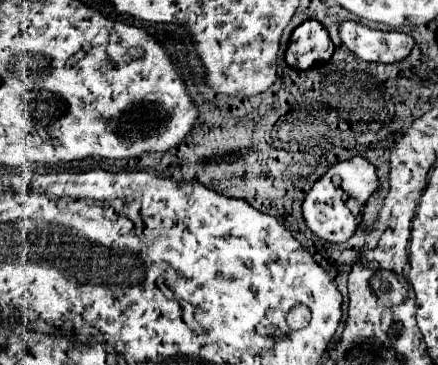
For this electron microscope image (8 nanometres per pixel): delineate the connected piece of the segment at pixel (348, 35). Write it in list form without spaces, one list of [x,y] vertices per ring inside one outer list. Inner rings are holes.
[[[344,20],[338,28],[344,46],[366,62],[392,64],[406,58],[414,46],[412,36],[398,30],[374,30],[366,24]]]

